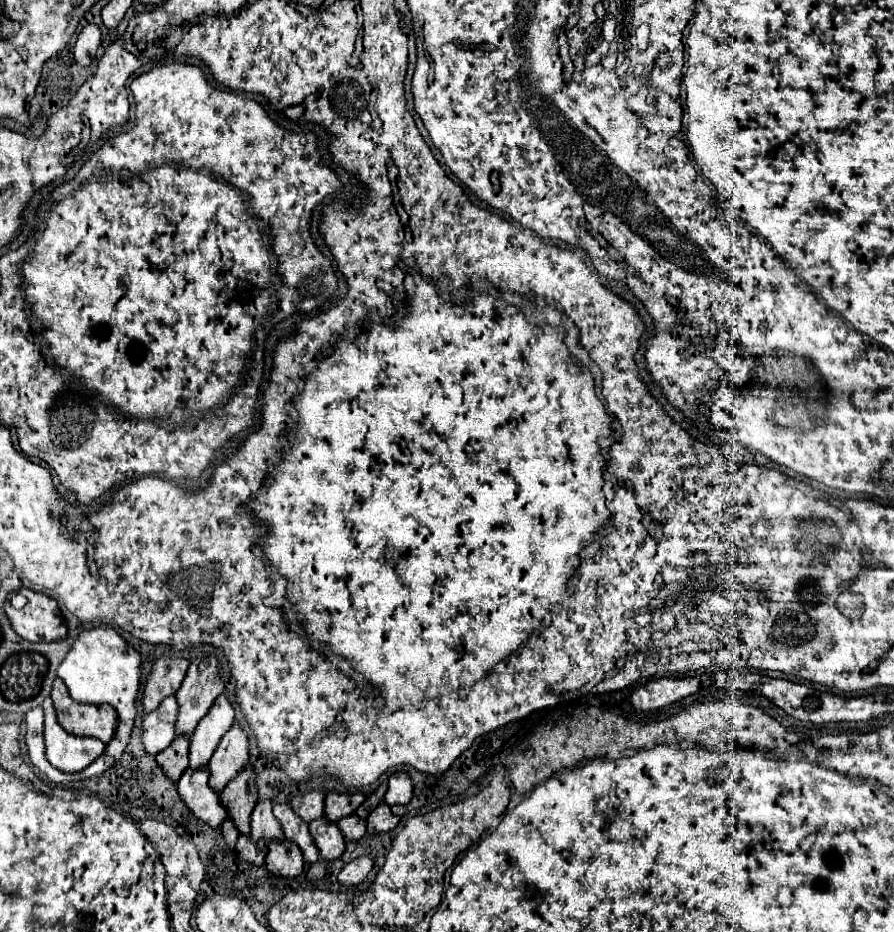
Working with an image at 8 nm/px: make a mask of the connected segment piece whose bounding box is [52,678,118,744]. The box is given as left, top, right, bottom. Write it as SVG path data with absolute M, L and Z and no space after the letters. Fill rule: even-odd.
M60 678L54 680L54 688L52 688L52 700L54 700L54 708L56 708L56 716L58 716L58 722L60 726L70 732L70 734L76 734L76 736L94 736L98 740L102 740L104 744L108 744L114 734L116 734L116 728L118 728L118 714L116 710L110 706L110 704L100 704L100 706L94 706L94 704L78 704L70 698L68 694L68 688L64 686L64 682Z

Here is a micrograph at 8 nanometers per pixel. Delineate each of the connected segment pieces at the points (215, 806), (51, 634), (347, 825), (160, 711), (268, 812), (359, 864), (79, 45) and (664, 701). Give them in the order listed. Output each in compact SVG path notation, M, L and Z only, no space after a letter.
M188 768L178 780L178 792L196 818L204 820L212 828L218 828L228 818L228 812L220 802L220 794L208 784L208 780L210 772L206 768Z
M20 588L20 594L28 598L28 604L20 610L12 608L10 602L4 604L6 616L12 622L12 628L18 636L30 642L58 642L64 640L68 628L62 620L58 602L42 592Z
M356 814L342 818L340 822L336 822L336 826L340 828L340 832L344 834L346 840L360 840L366 834L366 822Z
M168 696L160 706L144 718L142 724L142 744L150 754L158 754L170 746L176 738L176 714L178 702L176 696Z
M258 800L256 808L252 812L252 838L256 838L256 840L264 838L266 842L284 840L284 832L280 830L280 822L276 822L276 816L272 814L272 802L270 800Z
M360 856L360 858L352 860L350 864L346 864L346 866L342 868L342 872L338 874L338 880L340 880L340 884L356 886L356 884L360 884L360 882L366 878L366 874L372 870L372 866L374 866L372 858Z
M86 24L82 28L82 32L78 34L78 40L74 44L74 58L78 64L88 66L92 62L96 50L100 46L100 38L102 38L102 34L96 24Z
M698 676L654 678L644 686L636 688L630 696L630 702L638 710L656 710L697 693L700 688L701 679Z

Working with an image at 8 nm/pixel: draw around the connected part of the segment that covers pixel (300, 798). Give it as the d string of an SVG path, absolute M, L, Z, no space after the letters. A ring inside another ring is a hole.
M308 790L304 794L294 796L290 804L300 818L304 818L306 822L312 822L324 816L324 798L326 798L324 790Z

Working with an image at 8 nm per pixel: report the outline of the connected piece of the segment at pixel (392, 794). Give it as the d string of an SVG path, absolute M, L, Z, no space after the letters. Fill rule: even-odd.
M394 772L388 780L388 792L384 796L384 802L390 806L394 804L408 804L412 800L412 780L406 772Z

